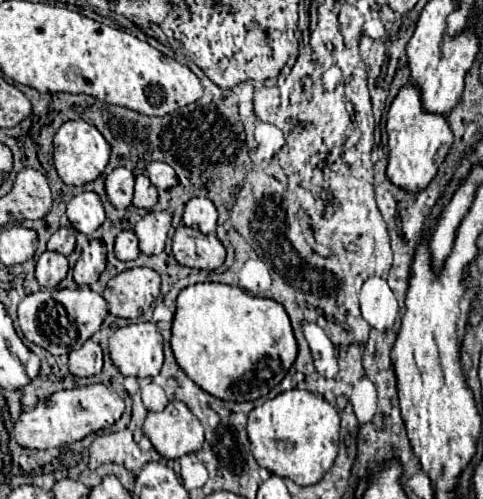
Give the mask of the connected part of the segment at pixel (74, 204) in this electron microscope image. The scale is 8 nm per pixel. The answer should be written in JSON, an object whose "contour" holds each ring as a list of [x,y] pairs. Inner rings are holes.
{"contour":[[[84,191],[84,193],[74,195],[68,203],[66,215],[72,227],[84,235],[94,233],[106,219],[104,205],[94,191]]]}

